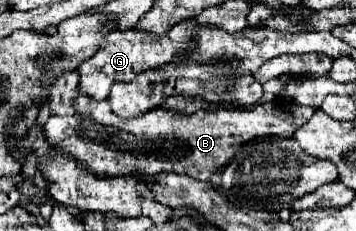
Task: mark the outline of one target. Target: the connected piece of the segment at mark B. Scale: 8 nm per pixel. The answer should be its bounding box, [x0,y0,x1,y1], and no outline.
[45,72,315,180]

